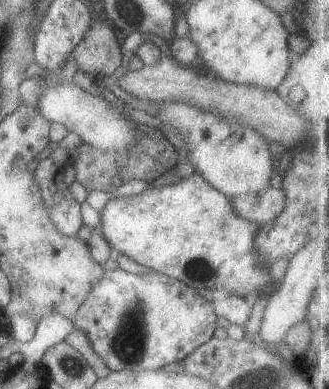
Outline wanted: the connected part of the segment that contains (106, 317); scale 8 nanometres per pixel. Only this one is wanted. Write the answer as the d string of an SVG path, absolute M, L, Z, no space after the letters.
M118 267L105 271L92 285L71 322L79 333L85 334L98 359L110 371L136 373L180 363L196 347L212 338L217 327L216 318L211 303L201 292L178 279L154 271L134 274Z

